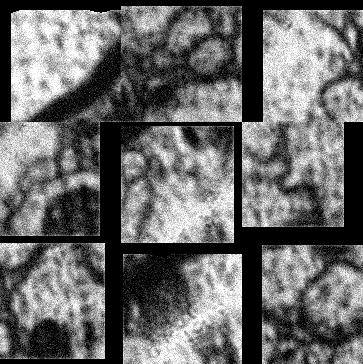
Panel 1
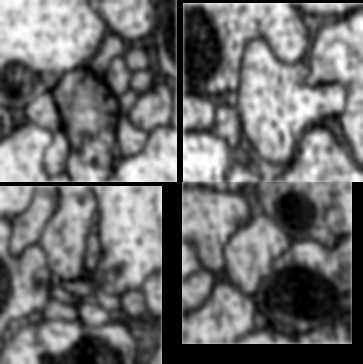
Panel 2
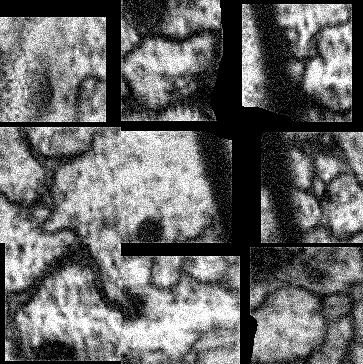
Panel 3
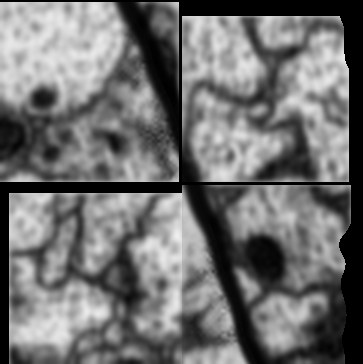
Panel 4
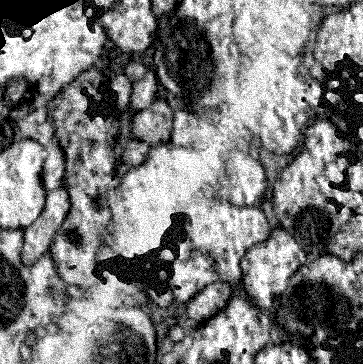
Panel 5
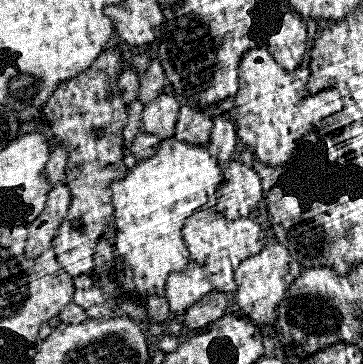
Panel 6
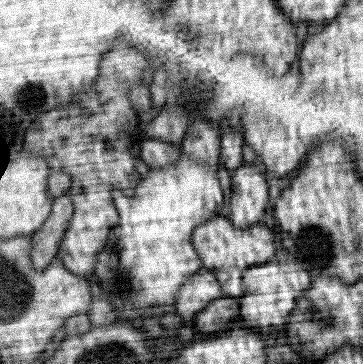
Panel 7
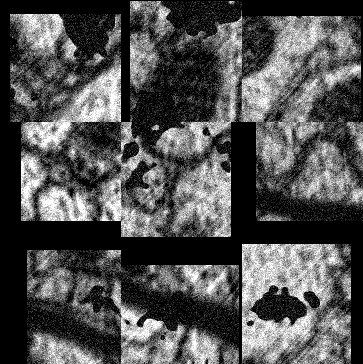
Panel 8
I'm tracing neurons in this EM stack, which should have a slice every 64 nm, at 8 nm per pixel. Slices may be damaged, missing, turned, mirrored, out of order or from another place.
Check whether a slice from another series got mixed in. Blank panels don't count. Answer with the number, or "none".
none

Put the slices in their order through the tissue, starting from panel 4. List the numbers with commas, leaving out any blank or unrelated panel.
4, 3, 1, 7, 8, 6, 5, 2

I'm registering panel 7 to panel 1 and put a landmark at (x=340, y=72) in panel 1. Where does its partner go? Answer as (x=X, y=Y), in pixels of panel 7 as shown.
(x=210, y=214)

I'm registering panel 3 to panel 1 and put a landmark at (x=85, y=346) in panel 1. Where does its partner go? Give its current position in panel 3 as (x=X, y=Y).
(x=187, y=6)

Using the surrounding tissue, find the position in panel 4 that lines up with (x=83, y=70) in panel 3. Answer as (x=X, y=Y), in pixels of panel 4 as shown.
(x=201, y=74)

